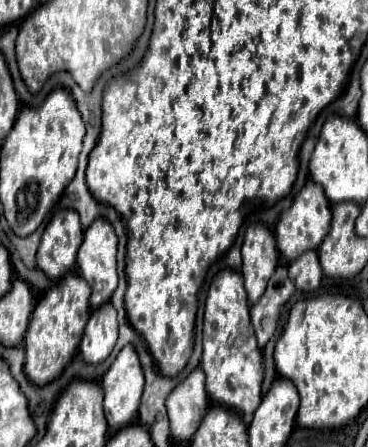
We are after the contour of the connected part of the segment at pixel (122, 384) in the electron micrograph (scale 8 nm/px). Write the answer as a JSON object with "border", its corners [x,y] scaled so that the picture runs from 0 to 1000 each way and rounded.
{"border":[[[356,772],[334,776],[280,852],[285,884],[285,933],[302,964],[323,964],[356,951],[378,919],[378,897],[389,879],[389,826],[378,821],[378,799]]]}

